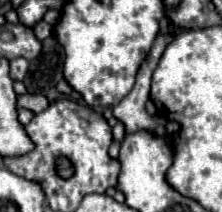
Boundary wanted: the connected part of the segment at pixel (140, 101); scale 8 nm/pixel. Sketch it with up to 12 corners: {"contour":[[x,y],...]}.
{"contour":[[172,30],[156,36],[142,62],[134,90],[116,104],[114,116],[126,132],[154,130],[160,118],[146,118],[150,78],[174,40]]}

